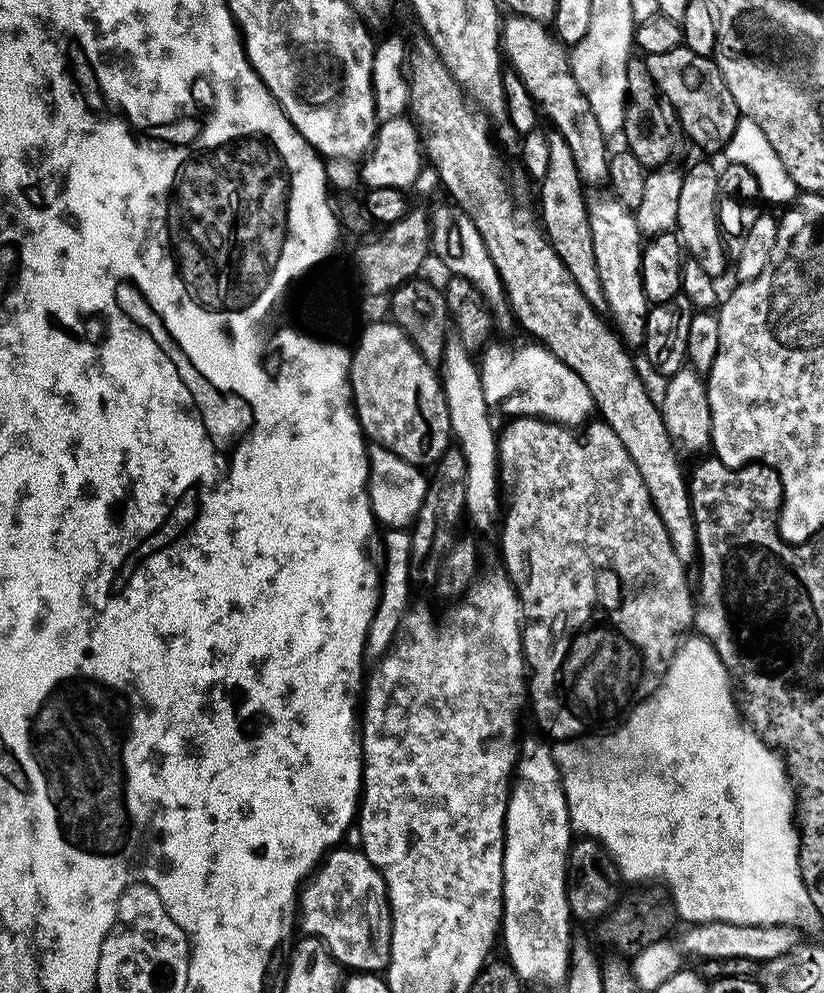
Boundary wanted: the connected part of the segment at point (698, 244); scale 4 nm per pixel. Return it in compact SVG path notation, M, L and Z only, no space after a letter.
M696 164L689 170L681 182L681 193L678 197L678 214L675 231L687 255L696 259L695 266L701 273L719 278L728 264L724 253L724 236L722 230L721 209L718 207L720 182L717 169L708 164Z

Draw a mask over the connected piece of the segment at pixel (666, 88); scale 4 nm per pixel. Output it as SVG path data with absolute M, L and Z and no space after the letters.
M687 46L666 50L666 54L647 54L649 76L657 91L677 112L684 132L693 145L716 152L731 141L742 113L728 89L725 73L712 56L695 53Z

